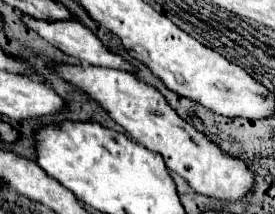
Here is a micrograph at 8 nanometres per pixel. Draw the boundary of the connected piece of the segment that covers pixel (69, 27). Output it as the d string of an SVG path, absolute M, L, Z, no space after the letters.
M30 16L24 18L24 22L36 30L46 42L60 48L64 54L82 60L90 66L104 66L104 68L118 68L130 74L136 74L136 68L124 60L122 56L110 52L98 36L86 28L84 24L76 20L62 20L62 22L44 22L34 20Z

